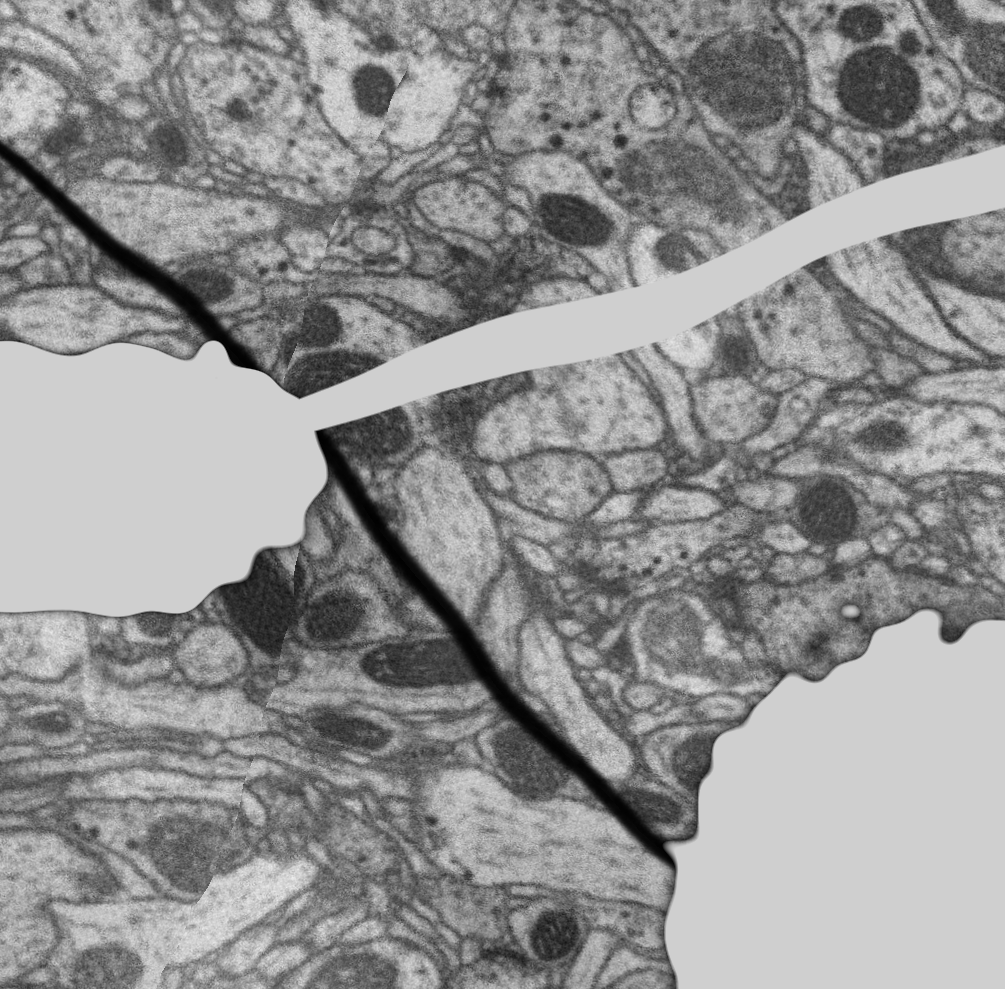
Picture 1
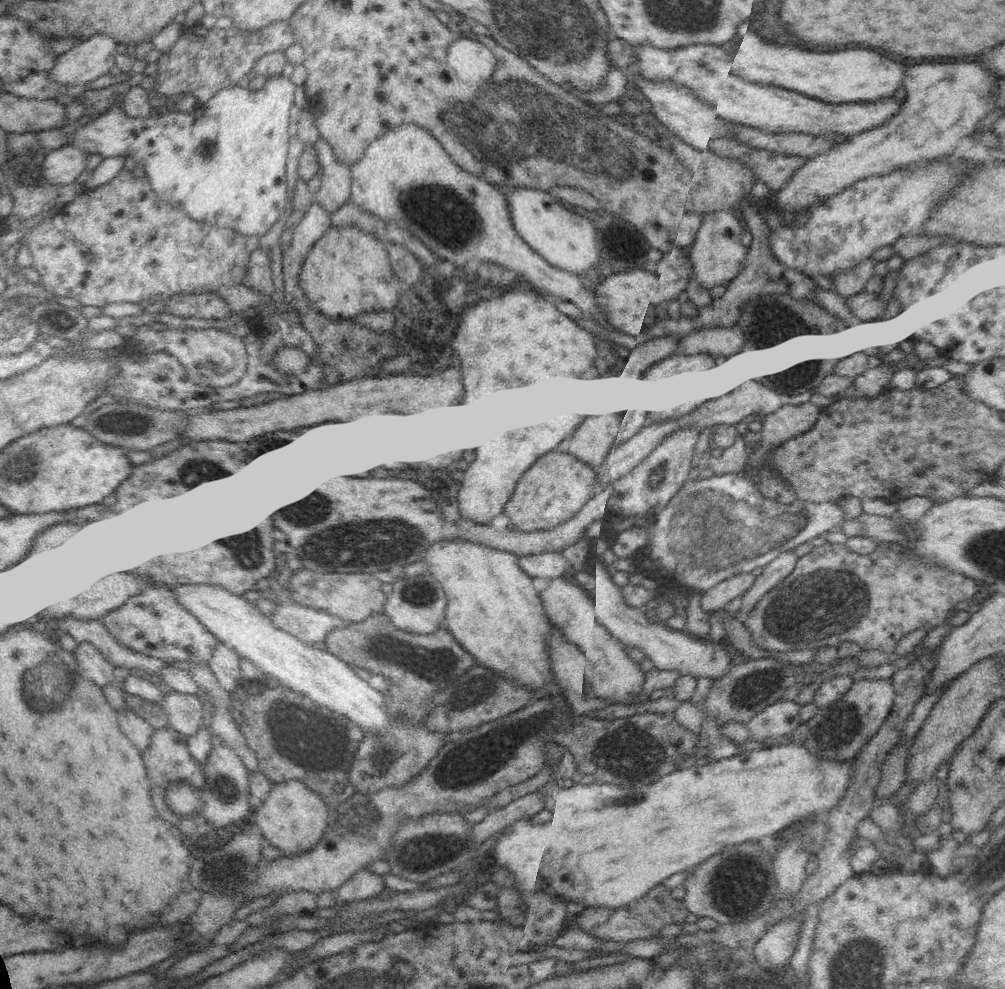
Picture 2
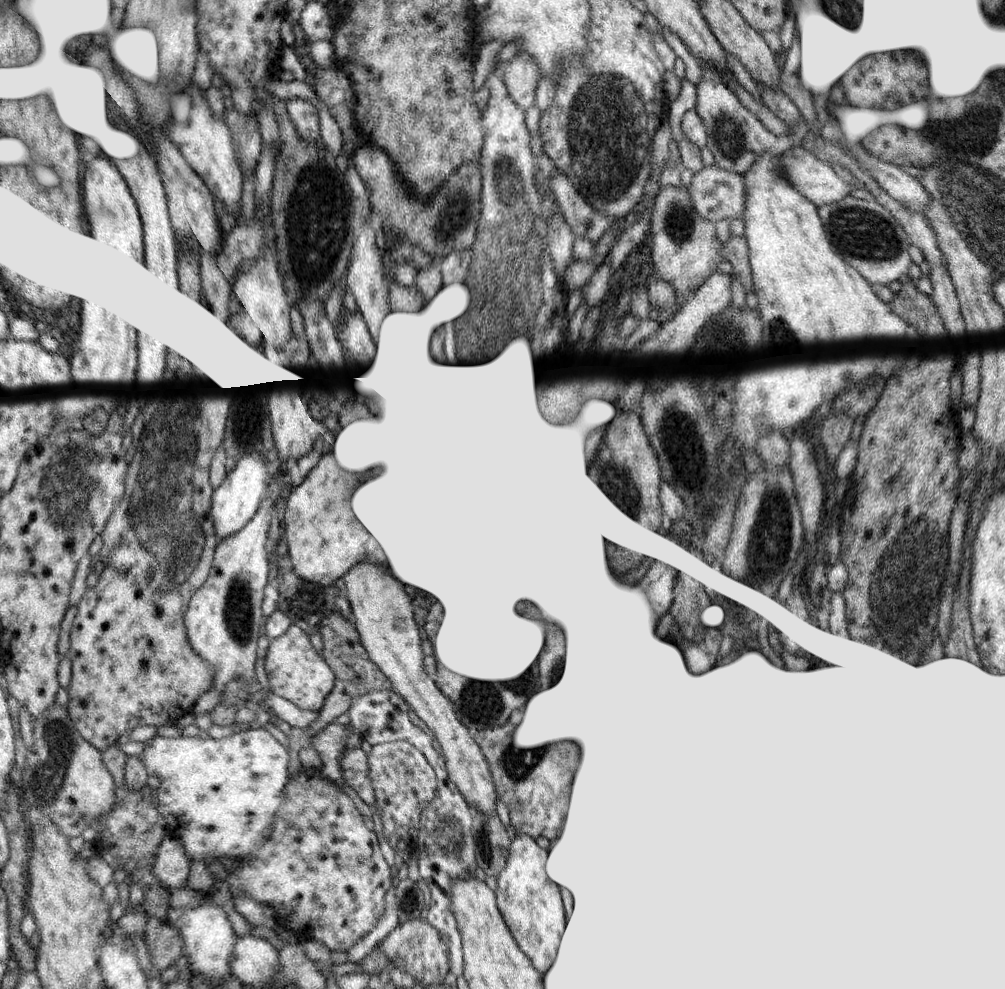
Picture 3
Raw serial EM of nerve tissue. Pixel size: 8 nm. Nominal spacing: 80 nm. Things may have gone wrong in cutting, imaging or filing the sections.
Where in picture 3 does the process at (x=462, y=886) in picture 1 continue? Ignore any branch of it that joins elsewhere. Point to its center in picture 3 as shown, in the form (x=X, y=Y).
(x=919, y=310)

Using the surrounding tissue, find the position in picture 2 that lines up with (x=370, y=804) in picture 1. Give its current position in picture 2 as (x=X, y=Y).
(x=500, y=909)

